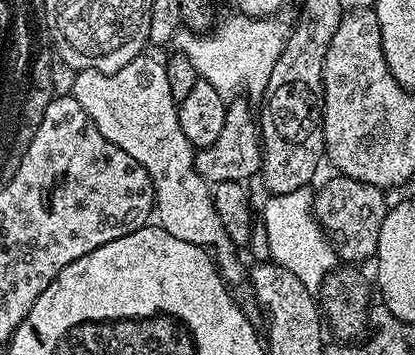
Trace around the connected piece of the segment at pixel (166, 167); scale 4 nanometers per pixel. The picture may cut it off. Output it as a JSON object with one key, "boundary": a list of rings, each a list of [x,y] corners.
{"boundary":[[[142,56],[114,74],[78,70],[71,96],[79,100],[83,112],[87,112],[95,128],[99,128],[111,144],[147,168],[155,191],[155,218],[161,229],[175,236],[175,240],[187,240],[187,244],[208,248],[226,285],[231,288],[243,286],[248,279],[247,266],[239,256],[240,249],[227,236],[219,212],[215,212],[210,183],[197,171],[195,147],[179,128],[179,104],[171,96],[165,62]]]}

